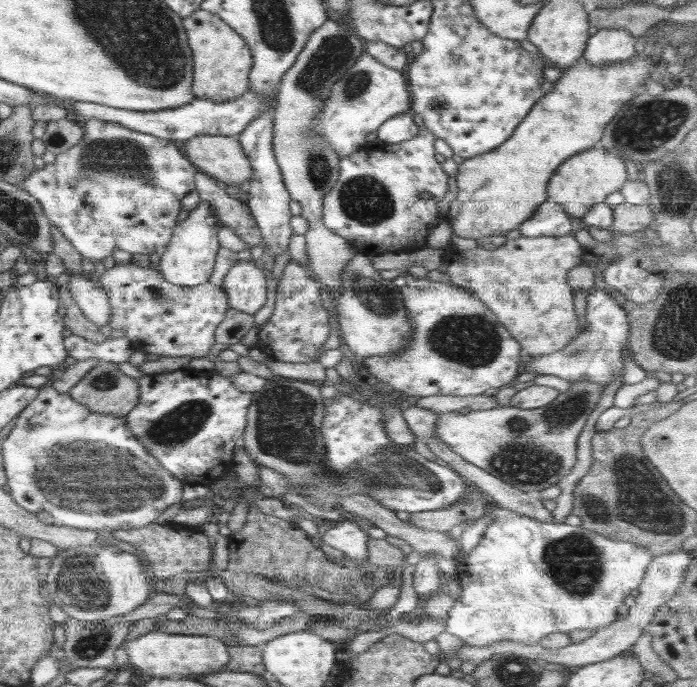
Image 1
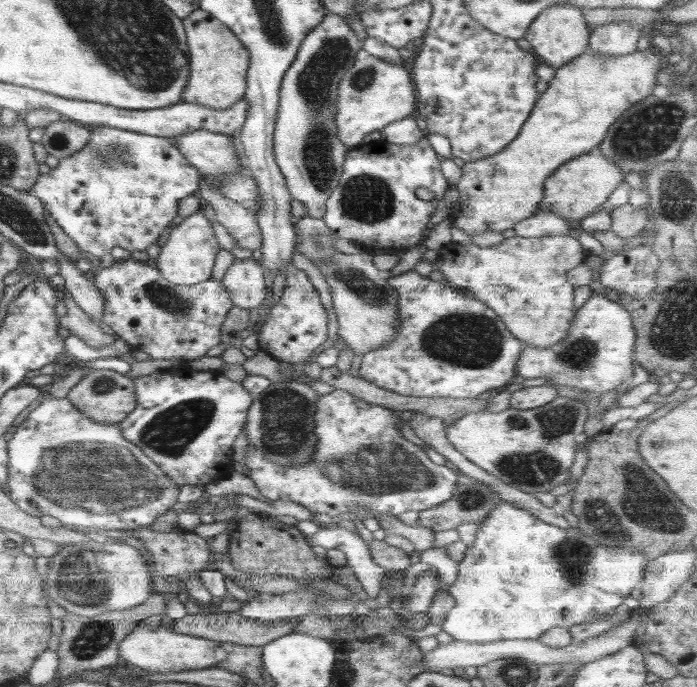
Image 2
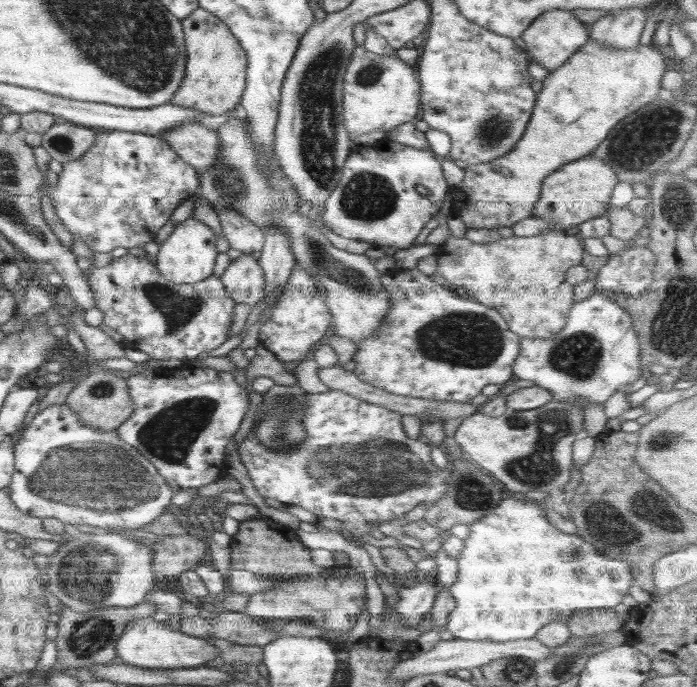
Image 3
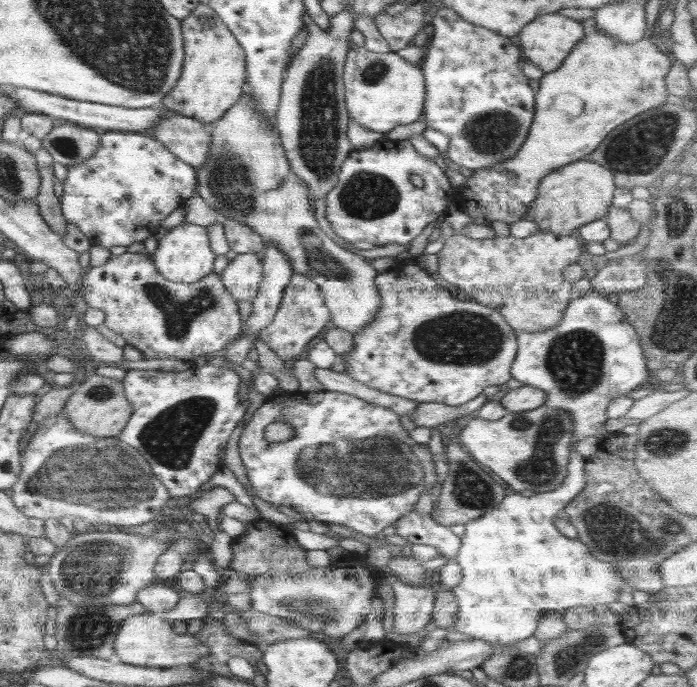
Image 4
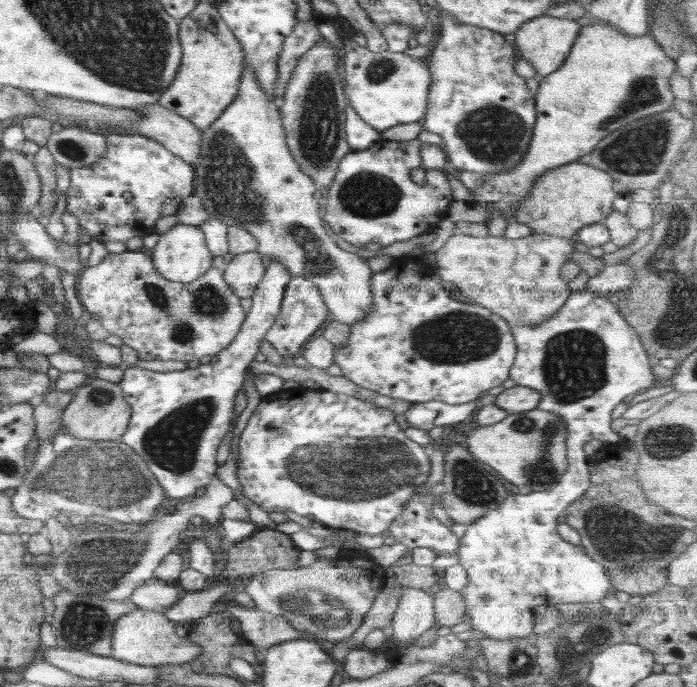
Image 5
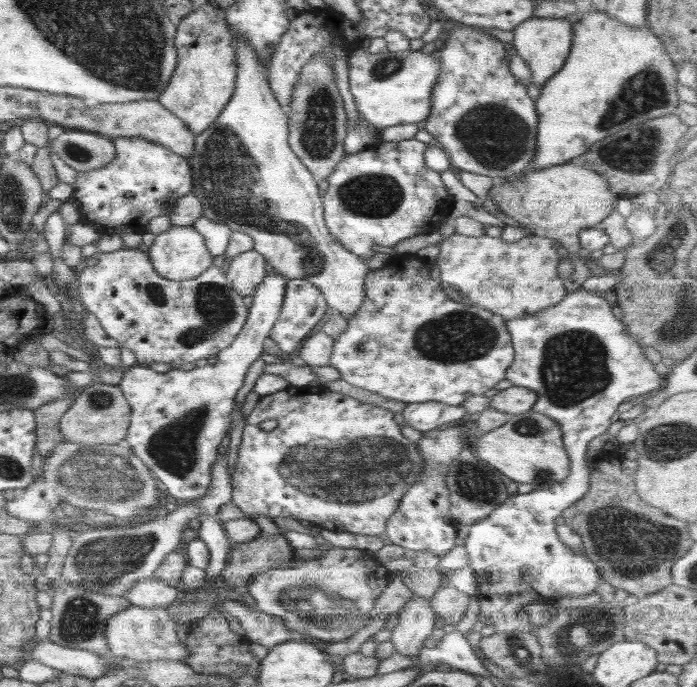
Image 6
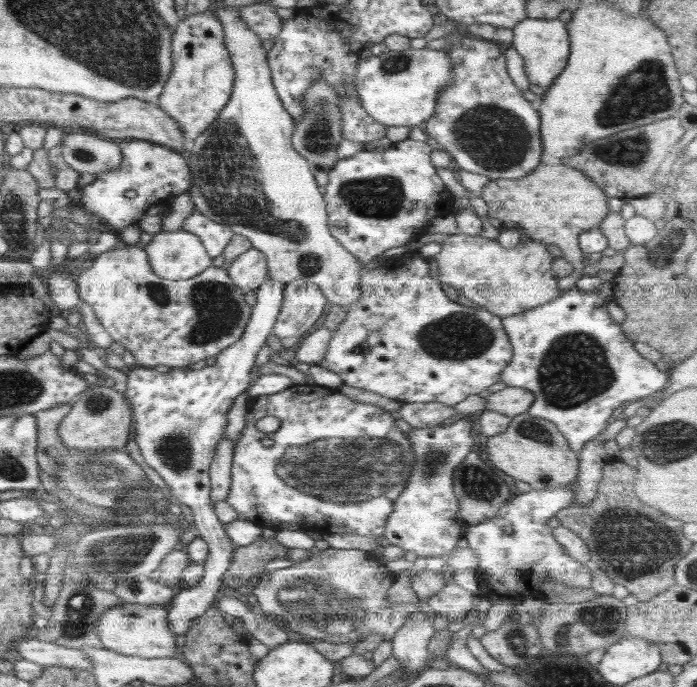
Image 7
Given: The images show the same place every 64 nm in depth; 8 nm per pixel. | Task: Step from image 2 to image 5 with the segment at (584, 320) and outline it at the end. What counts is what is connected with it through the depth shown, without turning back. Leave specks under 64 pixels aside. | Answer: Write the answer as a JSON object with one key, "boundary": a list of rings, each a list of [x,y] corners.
{"boundary":[[[588,290],[578,291],[572,293],[568,300],[553,314],[548,320],[541,322],[539,325],[514,325],[511,326],[511,333],[516,347],[516,354],[513,365],[509,370],[509,377],[520,386],[526,386],[537,390],[541,394],[540,402],[538,403],[538,410],[545,410],[546,412],[554,412],[558,415],[564,423],[568,431],[568,436],[565,440],[567,448],[567,461],[568,466],[564,476],[558,480],[555,485],[552,485],[550,489],[545,492],[532,491],[529,494],[510,494],[500,506],[497,506],[494,510],[487,512],[482,518],[475,520],[467,525],[467,530],[464,536],[460,539],[461,543],[457,550],[460,562],[467,570],[468,584],[464,590],[461,590],[460,594],[465,600],[465,612],[464,616],[467,616],[470,620],[470,630],[476,634],[482,634],[487,638],[494,638],[496,640],[508,640],[508,638],[526,638],[533,635],[534,630],[534,612],[533,608],[537,606],[555,607],[564,603],[577,603],[577,602],[600,602],[608,594],[612,595],[615,591],[611,591],[610,577],[607,575],[607,570],[596,560],[594,560],[588,553],[584,551],[584,547],[577,546],[577,544],[570,544],[566,542],[557,532],[558,517],[563,515],[568,505],[572,504],[575,500],[578,500],[591,485],[589,481],[589,466],[587,461],[587,455],[584,453],[584,444],[590,440],[600,440],[604,444],[606,443],[618,443],[621,441],[616,432],[611,430],[610,424],[612,424],[612,410],[620,404],[620,402],[630,399],[634,394],[642,393],[649,388],[659,385],[660,381],[652,373],[652,367],[650,367],[650,357],[644,350],[642,343],[640,342],[637,332],[632,330],[632,326],[628,326],[627,321],[622,314],[619,313],[619,309],[616,307],[616,303],[612,296],[604,296],[596,294]]]}

